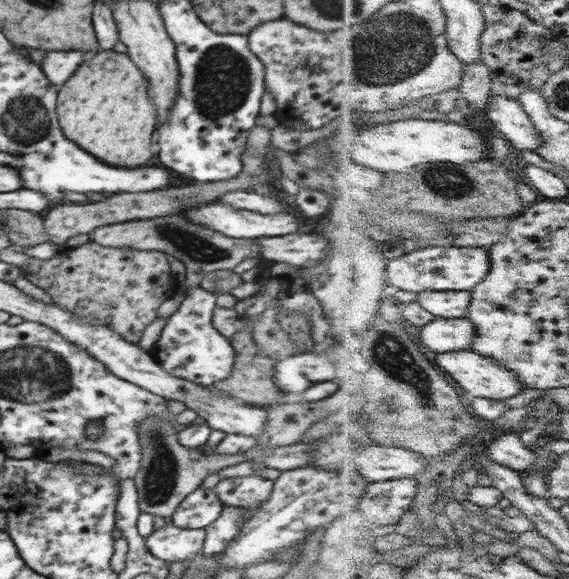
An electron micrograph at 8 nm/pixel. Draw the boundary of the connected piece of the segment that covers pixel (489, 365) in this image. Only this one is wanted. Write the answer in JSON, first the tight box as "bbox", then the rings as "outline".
{"bbox":[437,349,525,400],"outline":[[[471,349],[438,353],[437,366],[448,374],[462,392],[473,394],[476,397],[507,400],[507,398],[523,394],[525,390],[524,380],[521,380],[519,373],[507,368],[498,360],[486,357]]]}

